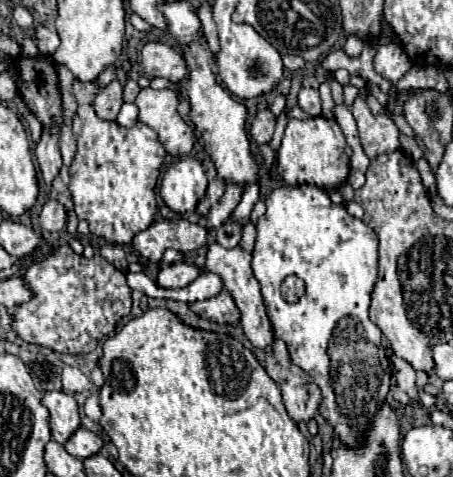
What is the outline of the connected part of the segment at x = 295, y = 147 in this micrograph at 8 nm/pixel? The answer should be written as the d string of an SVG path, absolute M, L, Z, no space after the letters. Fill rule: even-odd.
M316 116L310 120L290 120L282 138L282 146L276 154L278 174L284 178L288 186L314 184L326 192L338 190L346 182L350 172L344 148L346 148L346 138L334 119Z

